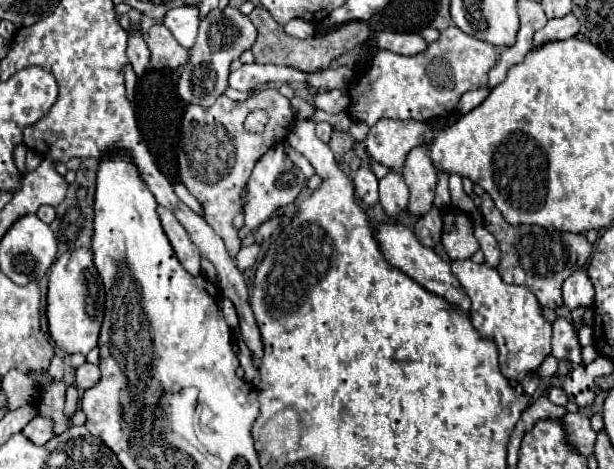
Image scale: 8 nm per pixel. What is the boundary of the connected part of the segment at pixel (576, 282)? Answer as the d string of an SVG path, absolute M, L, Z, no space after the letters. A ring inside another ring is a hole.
M587 270L573 272L563 282L563 300L569 310L575 310L577 306L591 306L595 298L595 288L591 284L591 278L587 276Z

